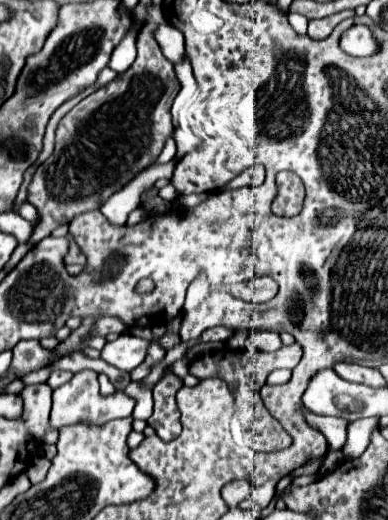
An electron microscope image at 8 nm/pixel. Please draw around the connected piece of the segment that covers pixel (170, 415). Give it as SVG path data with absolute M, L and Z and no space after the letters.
M165 373L153 389L155 409L153 409L153 415L147 419L147 423L157 431L157 435L163 441L171 441L171 439L179 437L179 433L181 433L179 409L175 403L175 395L181 389L181 385L183 385L183 381L177 375Z

